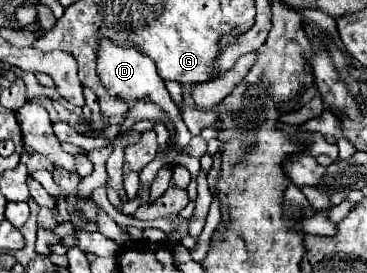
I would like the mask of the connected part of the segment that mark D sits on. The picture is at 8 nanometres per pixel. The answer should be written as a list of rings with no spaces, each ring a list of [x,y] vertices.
[[[100,39],[100,51],[98,51],[98,77],[102,81],[102,85],[106,87],[108,95],[112,97],[118,97],[122,101],[128,103],[128,107],[132,107],[132,101],[138,101],[138,99],[144,99],[144,101],[152,101],[156,105],[160,105],[160,109],[164,109],[164,113],[168,113],[168,119],[174,123],[174,129],[176,129],[176,137],[174,137],[174,143],[176,143],[176,153],[174,155],[168,155],[168,157],[156,156],[153,161],[146,165],[139,173],[140,186],[135,199],[131,202],[122,204],[122,212],[125,215],[133,215],[140,206],[139,193],[145,186],[151,187],[159,169],[161,169],[166,161],[178,165],[184,166],[191,174],[191,182],[187,186],[187,192],[189,199],[193,200],[197,197],[197,176],[200,170],[200,160],[194,157],[186,157],[186,153],[182,151],[188,141],[192,139],[190,131],[186,129],[184,121],[180,121],[180,111],[176,109],[174,101],[170,99],[168,95],[168,89],[164,85],[164,79],[158,75],[156,71],[156,65],[144,57],[142,53],[136,53],[134,47],[118,47],[116,43],[112,43],[110,39]]]

